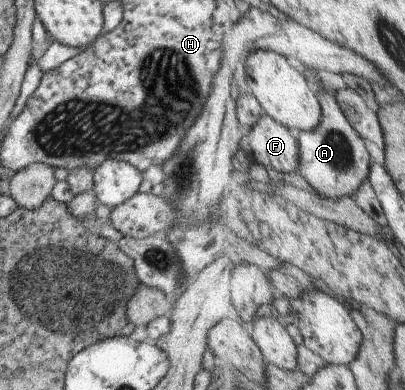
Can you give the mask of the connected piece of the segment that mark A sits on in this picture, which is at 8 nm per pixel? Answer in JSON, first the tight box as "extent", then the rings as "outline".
{"extent":[299,86,373,201],"outline":[[[322,86],[317,92],[323,105],[323,121],[315,131],[299,131],[300,174],[323,197],[331,201],[341,201],[345,197],[354,197],[361,185],[369,179],[373,163],[366,141],[351,125],[348,117],[339,105],[337,94]]]}

